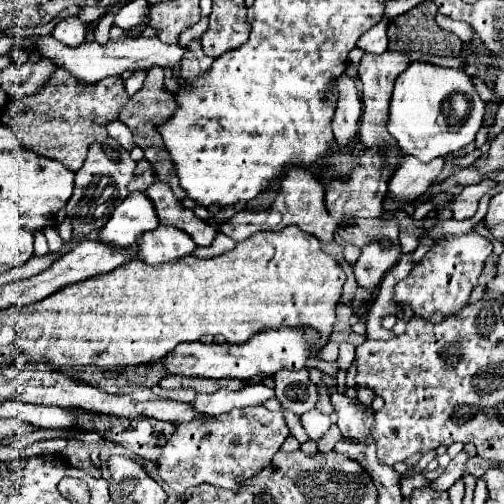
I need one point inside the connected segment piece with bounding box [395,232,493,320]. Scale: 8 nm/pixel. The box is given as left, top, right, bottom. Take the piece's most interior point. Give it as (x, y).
(442, 284)

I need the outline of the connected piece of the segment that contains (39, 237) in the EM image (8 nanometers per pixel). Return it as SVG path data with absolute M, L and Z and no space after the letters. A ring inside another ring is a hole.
M37 231L34 237L34 255L44 256L45 254L48 254L50 250L43 232Z

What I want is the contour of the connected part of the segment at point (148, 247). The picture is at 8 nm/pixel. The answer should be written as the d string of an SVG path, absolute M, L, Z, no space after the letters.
M159 224L137 240L135 258L153 266L189 256L195 248L195 242L185 232L179 232L179 228L163 228L163 224Z

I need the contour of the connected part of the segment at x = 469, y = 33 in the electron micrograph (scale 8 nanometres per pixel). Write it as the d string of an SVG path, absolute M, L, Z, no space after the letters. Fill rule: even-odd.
M437 12L437 16L435 16L435 22L437 22L443 30L449 30L449 32L453 32L457 38L461 38L465 46L469 46L469 44L473 42L473 28L471 28L467 22L451 20L451 18L447 18L447 16L439 14L439 12Z

